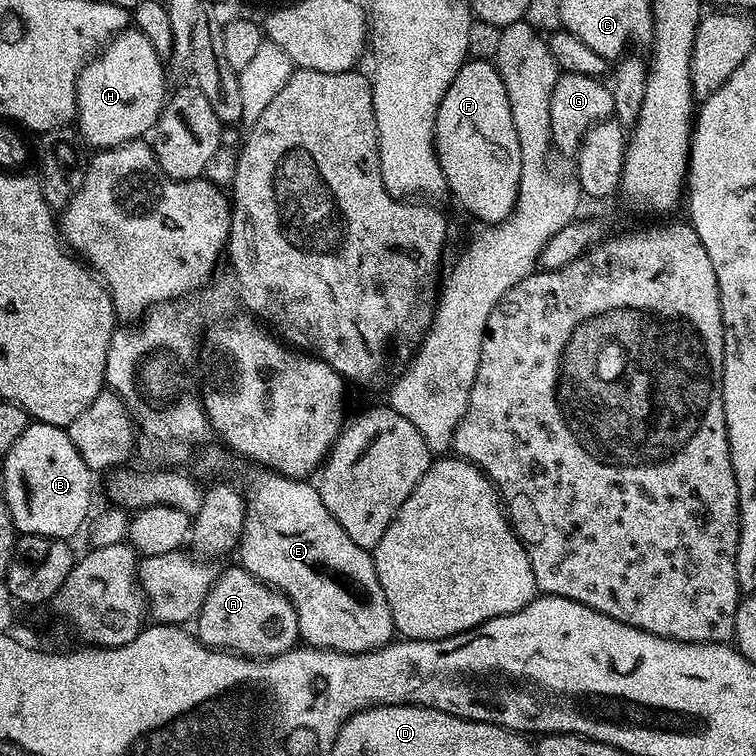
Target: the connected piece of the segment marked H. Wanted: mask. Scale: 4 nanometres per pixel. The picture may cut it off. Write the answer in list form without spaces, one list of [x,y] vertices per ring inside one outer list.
[[[125,30],[113,35],[106,47],[84,65],[76,81],[76,102],[80,136],[92,150],[116,148],[131,140],[147,137],[155,129],[164,109],[165,61],[154,54],[146,34]]]

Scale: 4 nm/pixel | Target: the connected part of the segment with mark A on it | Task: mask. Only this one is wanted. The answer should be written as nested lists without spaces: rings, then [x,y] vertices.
[[[239,566],[217,575],[216,583],[195,618],[194,632],[200,643],[208,648],[257,660],[270,660],[288,652],[297,647],[300,640],[298,618],[288,597]]]

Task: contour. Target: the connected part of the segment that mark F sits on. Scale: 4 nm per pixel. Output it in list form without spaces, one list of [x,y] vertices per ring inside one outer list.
[[[469,59],[461,66],[438,106],[434,135],[436,157],[440,160],[450,196],[474,219],[481,220],[481,225],[487,226],[507,220],[518,198],[518,182],[522,178],[522,146],[518,146],[514,118],[510,118],[510,98],[506,98],[506,86],[502,86],[502,78],[495,63]]]

